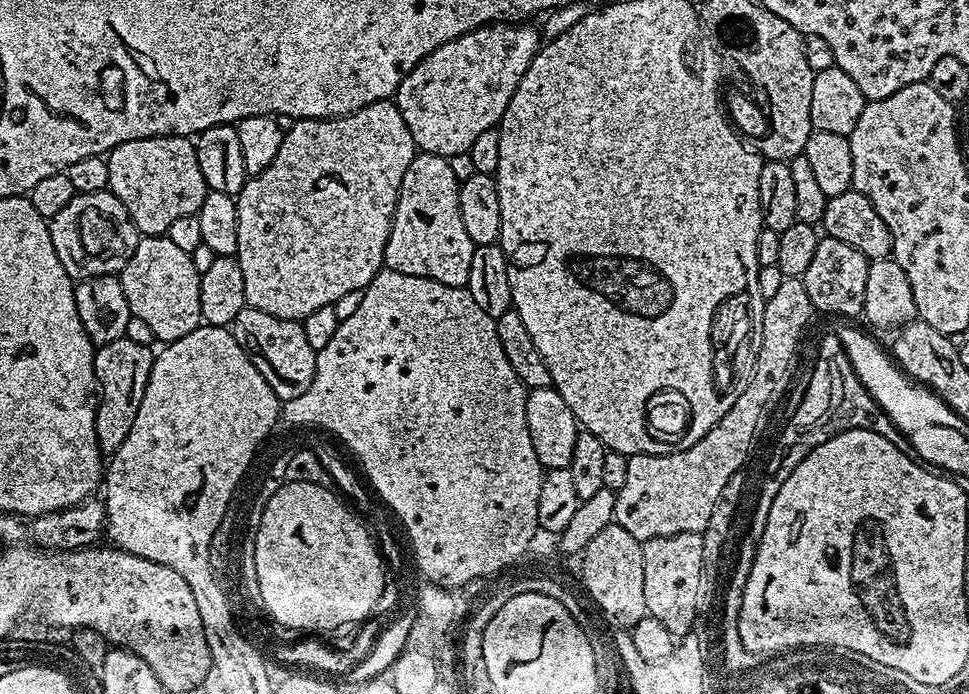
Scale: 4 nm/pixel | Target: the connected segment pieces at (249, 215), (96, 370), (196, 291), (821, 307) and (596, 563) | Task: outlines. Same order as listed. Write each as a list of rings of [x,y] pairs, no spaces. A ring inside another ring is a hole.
[[[379,100],[370,106],[362,106],[362,110],[354,110],[345,116],[329,120],[297,120],[294,128],[284,134],[282,147],[278,149],[278,154],[274,154],[274,162],[270,162],[270,166],[266,166],[262,174],[249,176],[243,190],[236,197],[238,250],[235,257],[242,266],[242,278],[246,281],[245,305],[262,310],[266,314],[274,314],[274,318],[303,322],[306,314],[319,310],[322,306],[336,304],[338,298],[343,298],[345,294],[363,292],[364,287],[384,268],[384,251],[390,238],[402,178],[406,178],[406,169],[410,166],[410,162],[414,162],[417,151],[414,138],[410,138],[410,130],[406,127],[398,106],[392,100]]]
[[[126,336],[118,342],[106,342],[106,346],[96,348],[92,358],[92,375],[98,385],[98,403],[96,404],[96,441],[101,453],[111,454],[126,442],[134,426],[134,417],[138,406],[142,406],[142,394],[150,378],[154,352],[151,347],[139,345]]]
[[[166,234],[141,236],[130,262],[126,262],[118,275],[132,315],[150,326],[157,341],[186,338],[190,330],[201,327],[200,273],[194,268],[192,254],[170,242]]]
[[[821,235],[818,250],[814,250],[814,259],[811,260],[810,266],[802,278],[813,309],[817,313],[829,312],[832,316],[859,317],[864,311],[866,302],[866,278],[868,277],[869,263],[869,260],[860,251],[854,250],[854,246],[850,246],[846,242],[838,242],[838,238]]]
[[[615,522],[608,524],[602,534],[597,534],[582,553],[580,576],[584,579],[583,591],[587,599],[597,604],[613,621],[617,628],[632,629],[642,618],[648,615],[646,606],[646,577],[642,574],[642,554],[644,546],[634,538],[634,534],[626,534],[622,526]]]

